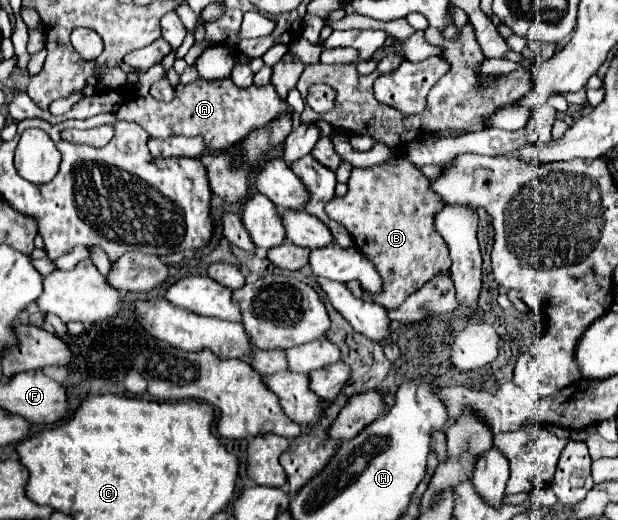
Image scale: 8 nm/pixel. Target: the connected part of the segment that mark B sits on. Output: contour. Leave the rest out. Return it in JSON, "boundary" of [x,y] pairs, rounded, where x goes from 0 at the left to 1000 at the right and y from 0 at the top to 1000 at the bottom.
{"boundary":[[[646,300],[600,323],[571,323],[561,358],[565,365],[555,381],[539,381],[529,392],[529,412],[561,438],[578,481],[604,504],[620,535],[620,562],[610,569],[587,562],[574,542],[561,542],[574,573],[610,581],[623,596],[639,596],[697,535],[727,523],[727,477],[704,442],[704,415],[720,388],[694,362],[694,346],[678,319]]]}

